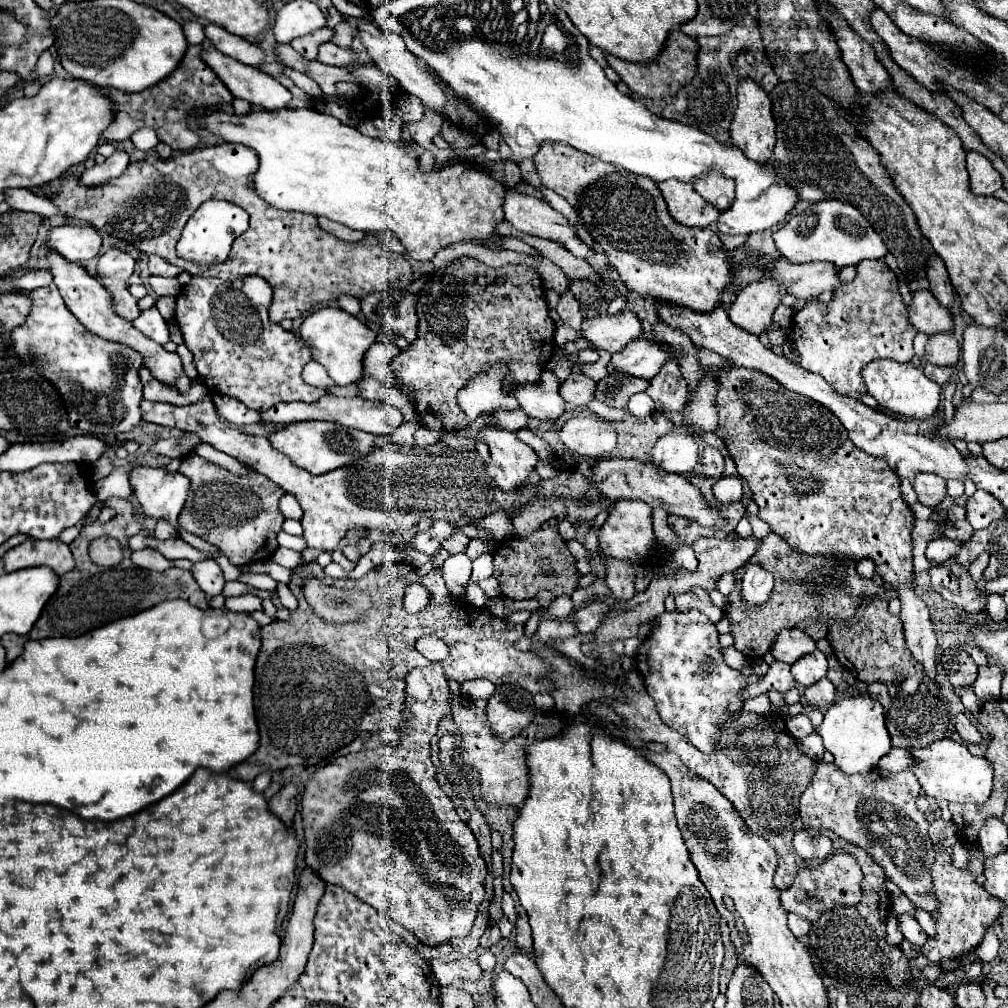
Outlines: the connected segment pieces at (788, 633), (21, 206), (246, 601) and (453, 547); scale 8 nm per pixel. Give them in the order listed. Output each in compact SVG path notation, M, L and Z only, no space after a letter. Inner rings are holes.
M800 628L782 630L780 634L774 636L770 644L770 654L774 656L774 660L786 664L792 664L798 658L802 658L802 654L810 654L814 650L816 650L816 642Z
M12 188L4 192L8 204L16 210L24 210L24 212L36 212L42 218L54 218L60 216L60 210L42 194L36 194L32 190L26 188Z
M244 594L244 596L236 596L236 598L226 598L226 608L232 612L254 612L254 610L262 610L262 600L258 596L252 594Z
M456 530L456 532L442 544L442 548L448 550L450 554L458 554L458 552L464 552L464 550L466 550L468 542L470 542L470 538L468 538L464 532Z

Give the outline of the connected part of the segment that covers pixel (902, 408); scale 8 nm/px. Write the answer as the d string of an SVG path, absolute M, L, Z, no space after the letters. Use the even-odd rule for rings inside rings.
M876 360L862 370L862 378L866 382L868 394L872 394L884 410L890 410L896 416L924 420L938 410L942 388L924 374L922 366L914 366L912 362L902 364L894 360Z

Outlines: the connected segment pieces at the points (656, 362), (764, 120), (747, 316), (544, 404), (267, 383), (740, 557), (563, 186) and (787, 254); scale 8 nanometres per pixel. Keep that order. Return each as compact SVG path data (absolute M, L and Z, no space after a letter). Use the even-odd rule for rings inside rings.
M644 338L630 342L624 350L612 354L610 362L614 366L614 370L634 376L634 378L644 378L644 380L652 380L654 374L658 374L660 366L670 358L678 358L678 354L672 350L670 354L664 352L660 348L658 342L648 342Z
M744 78L738 82L738 108L734 112L730 136L732 136L732 144L736 144L750 160L756 162L770 160L776 142L776 122L772 118L772 104L766 90L752 78Z
M760 278L738 292L736 300L730 304L728 316L736 326L752 334L766 332L772 324L774 310L786 294L788 290L774 278Z
M544 370L540 382L518 386L512 390L518 404L524 408L528 417L542 421L558 420L564 414L564 398L560 394L560 380L554 372Z
M192 276L190 284L186 284L176 298L176 322L180 326L184 344L194 354L194 364L202 382L212 392L238 398L252 410L268 410L278 402L294 402L294 400L314 402L316 398L326 394L324 388L308 386L300 378L304 364L312 360L312 352L302 342L302 338L282 330L280 324L272 324L268 320L270 302L272 302L272 288L260 276L242 276L230 282L220 278Z
M701 537L692 544L692 550L698 558L696 582L716 582L722 572L738 570L748 562L756 548L758 540L752 538L718 540Z
M544 142L544 146L540 146L540 152L534 158L534 164L536 164L536 170L538 170L542 184L546 188L554 190L556 194L560 194L562 198L566 198L568 204L574 208L580 204L582 196L586 194L586 190L592 184L600 182L602 178L606 178L608 174L614 172L614 166L608 166L606 162L600 162L598 158L584 154L568 144L556 144L556 142Z
M836 200L814 202L804 212L792 216L792 220L784 228L776 230L772 238L778 252L794 264L826 260L834 262L838 268L844 268L848 264L858 264L864 258L882 260L888 252L884 242L880 240L880 236L874 234L872 226L868 226L868 220L864 216L854 206Z

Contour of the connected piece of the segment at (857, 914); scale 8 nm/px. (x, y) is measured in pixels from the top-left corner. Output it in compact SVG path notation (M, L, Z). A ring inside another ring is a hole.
M868 856L868 868L862 868L862 872L864 880L860 904L828 910L820 922L812 924L808 944L812 952L818 956L818 960L822 960L826 976L836 984L856 986L864 990L864 982L868 982L868 986L880 984L892 990L906 990L908 986L912 986L910 962L896 944L886 942L886 918L890 910L890 896L884 890L884 868L880 868L880 864L872 856Z

